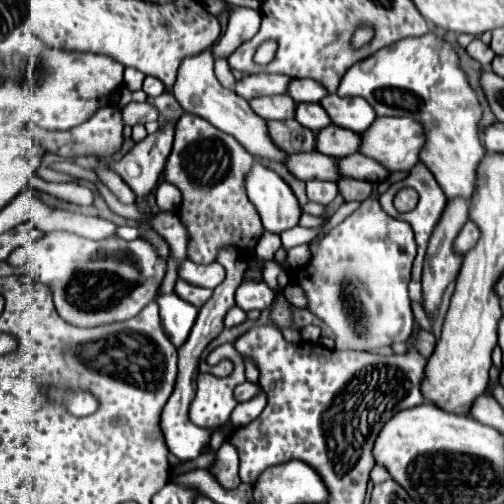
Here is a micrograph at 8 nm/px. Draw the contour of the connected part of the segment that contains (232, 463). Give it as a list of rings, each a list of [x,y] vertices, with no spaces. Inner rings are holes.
[[[224,442],[216,454],[216,464],[210,468],[210,472],[218,478],[218,482],[226,488],[238,488],[240,478],[238,478],[238,452],[232,442]]]

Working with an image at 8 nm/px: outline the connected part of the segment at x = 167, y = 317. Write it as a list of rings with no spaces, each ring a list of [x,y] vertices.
[[[158,292],[156,302],[160,306],[160,318],[162,318],[162,326],[164,326],[166,336],[170,338],[170,342],[176,348],[180,348],[186,342],[190,328],[194,326],[194,320],[198,316],[198,308],[182,298],[178,298],[174,292],[170,292],[170,294]]]

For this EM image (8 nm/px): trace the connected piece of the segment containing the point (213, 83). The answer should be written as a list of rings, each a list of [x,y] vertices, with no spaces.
[[[204,50],[198,56],[186,58],[180,64],[180,72],[178,72],[178,80],[176,86],[172,88],[172,94],[176,96],[176,100],[180,102],[180,106],[190,112],[196,114],[204,120],[208,120],[212,126],[216,126],[218,130],[234,136],[246,152],[250,152],[252,156],[260,156],[260,158],[268,158],[268,160],[276,160],[280,164],[286,164],[288,154],[282,152],[270,138],[268,134],[268,124],[264,118],[260,118],[256,112],[252,112],[250,104],[242,98],[236,96],[236,92],[226,90],[214,76],[214,56],[210,50]]]

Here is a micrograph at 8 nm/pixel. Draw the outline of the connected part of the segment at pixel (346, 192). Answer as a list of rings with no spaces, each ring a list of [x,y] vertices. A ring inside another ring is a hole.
[[[342,178],[338,180],[338,188],[340,194],[344,196],[344,200],[366,200],[372,194],[372,184],[368,180],[356,180],[356,178]]]

